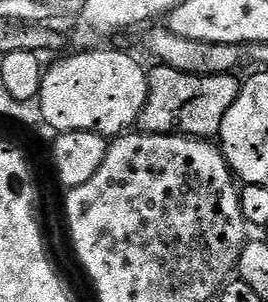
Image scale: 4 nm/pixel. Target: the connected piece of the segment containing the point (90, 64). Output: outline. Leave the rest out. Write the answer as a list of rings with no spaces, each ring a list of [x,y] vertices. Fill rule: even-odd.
[[[95,47],[88,52],[72,52],[71,57],[64,56],[59,59],[64,61],[46,66],[43,82],[39,88],[38,101],[43,116],[42,124],[55,129],[56,134],[69,131],[93,131],[111,139],[130,130],[138,122],[147,98],[148,70],[142,69],[129,54],[122,53],[119,49],[103,48]]]

